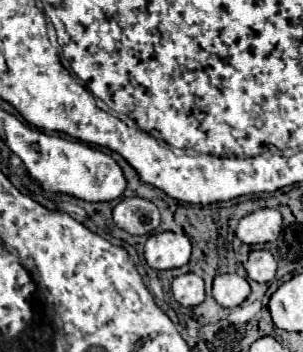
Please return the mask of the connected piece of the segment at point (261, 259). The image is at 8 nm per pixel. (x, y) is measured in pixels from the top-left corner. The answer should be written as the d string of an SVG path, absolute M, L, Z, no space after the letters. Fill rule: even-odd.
M251 251L245 263L247 277L257 283L271 281L275 277L275 269L277 269L277 261L269 251Z

